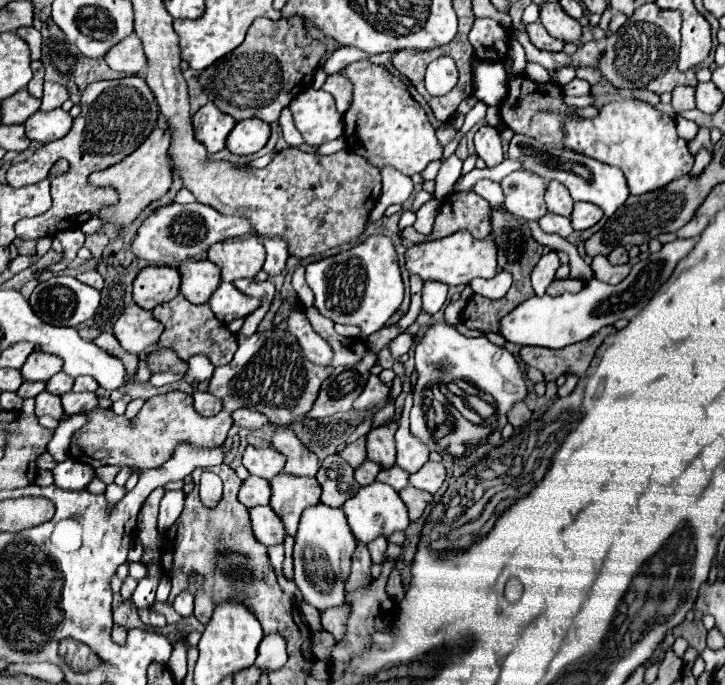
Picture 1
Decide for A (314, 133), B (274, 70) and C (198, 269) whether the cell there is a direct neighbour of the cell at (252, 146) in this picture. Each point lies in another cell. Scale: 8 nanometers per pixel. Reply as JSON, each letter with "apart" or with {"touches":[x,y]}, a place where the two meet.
{"A":"apart","B":{"touches":[254,117]},"C":"apart"}

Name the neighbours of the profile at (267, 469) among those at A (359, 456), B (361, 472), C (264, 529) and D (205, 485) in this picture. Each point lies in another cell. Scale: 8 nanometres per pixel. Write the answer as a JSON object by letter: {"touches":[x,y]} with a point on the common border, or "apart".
{"A":"apart","B":"apart","C":"apart","D":"apart"}

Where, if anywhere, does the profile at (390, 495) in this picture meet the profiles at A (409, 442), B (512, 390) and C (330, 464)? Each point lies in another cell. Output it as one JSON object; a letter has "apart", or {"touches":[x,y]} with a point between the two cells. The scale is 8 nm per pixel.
{"A":"apart","B":"apart","C":{"touches":[351,496]}}

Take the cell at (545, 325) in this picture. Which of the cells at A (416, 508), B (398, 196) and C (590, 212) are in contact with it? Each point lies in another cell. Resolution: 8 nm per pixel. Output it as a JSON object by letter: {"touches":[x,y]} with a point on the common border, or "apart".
{"A":"apart","B":"apart","C":"apart"}

